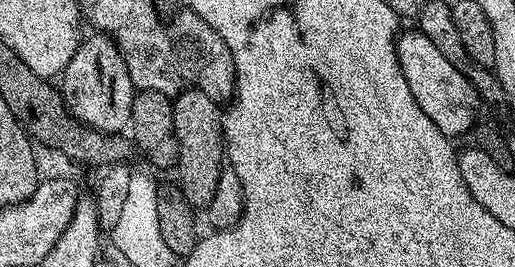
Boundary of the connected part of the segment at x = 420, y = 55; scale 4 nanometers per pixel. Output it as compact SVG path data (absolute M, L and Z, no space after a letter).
M418 31L401 32L397 36L396 54L400 70L406 79L406 87L410 87L410 95L414 95L414 103L418 103L422 111L426 111L426 116L433 121L434 127L438 127L438 131L442 131L449 139L457 139L456 137L462 136L463 133L471 134L477 124L476 112L482 108L482 102L476 88L470 83L467 72L450 63L450 59L446 59L446 55L442 55L442 51L438 51L438 47L434 47L434 43L430 43L430 39L426 39L426 35Z

